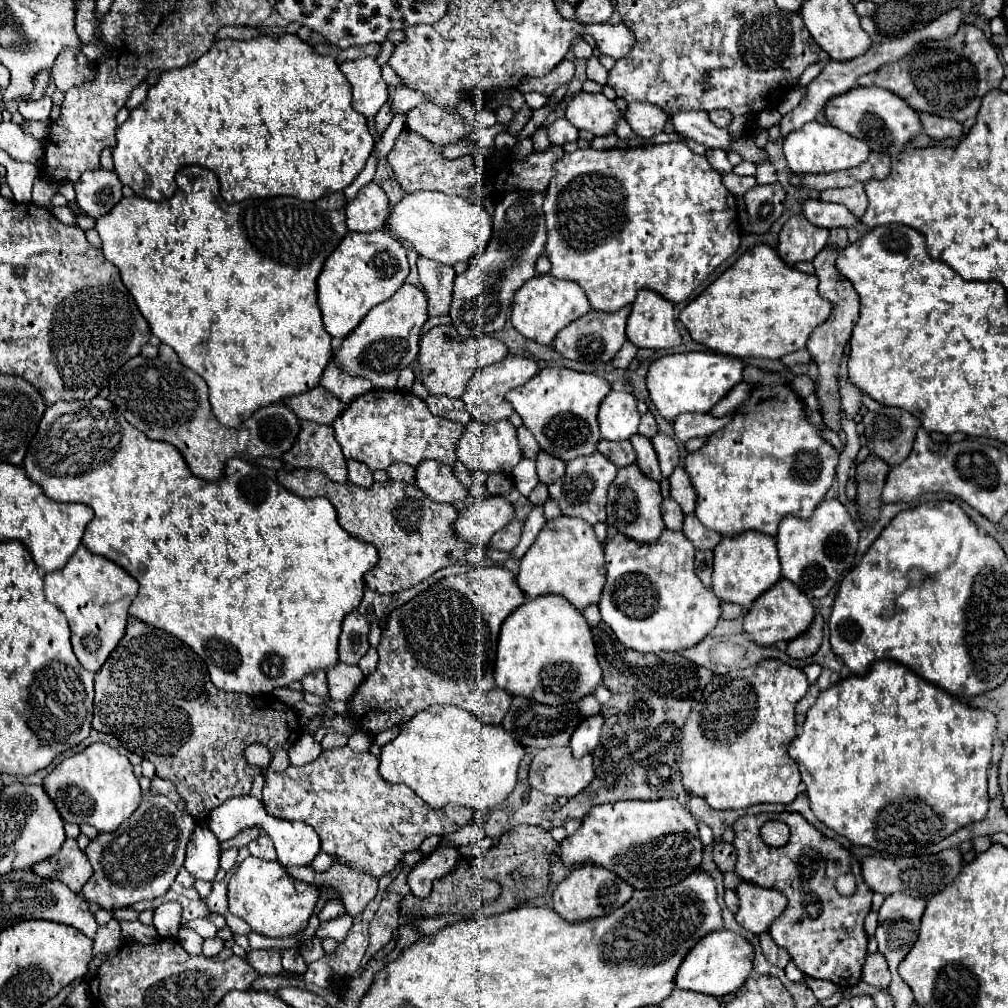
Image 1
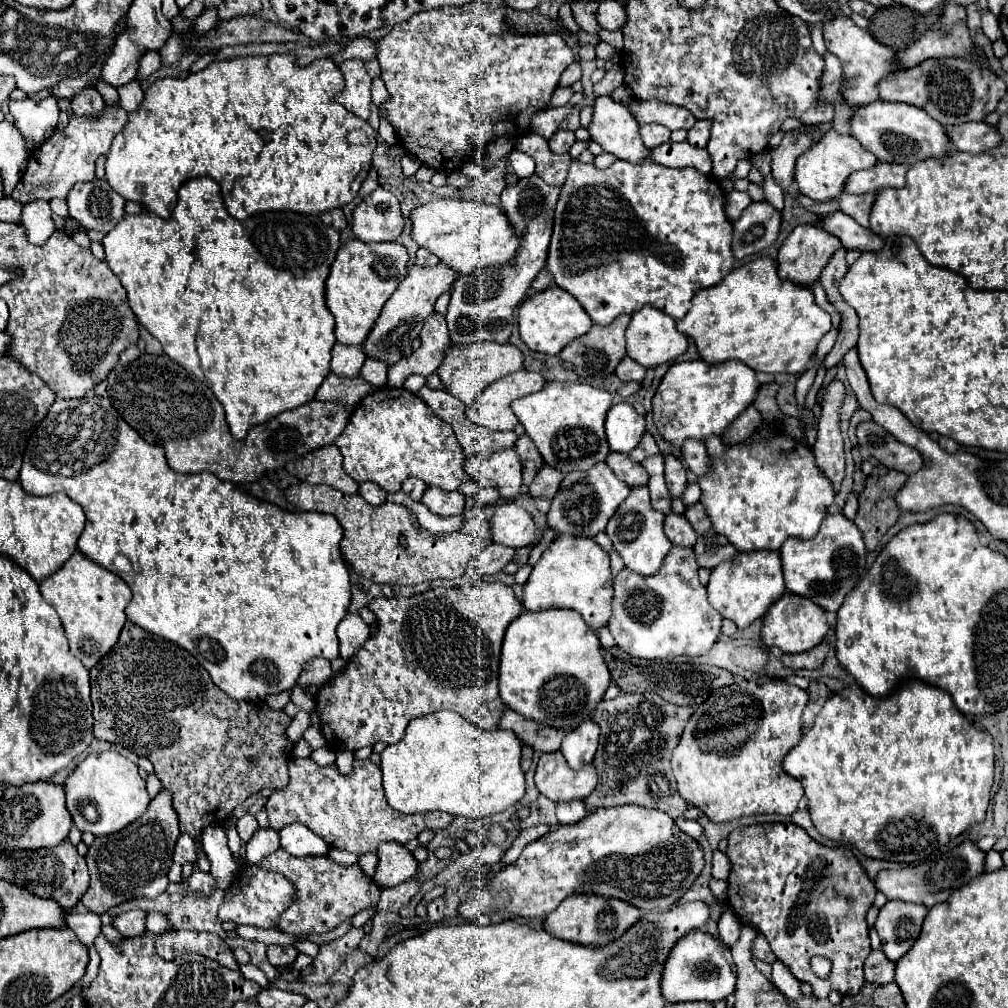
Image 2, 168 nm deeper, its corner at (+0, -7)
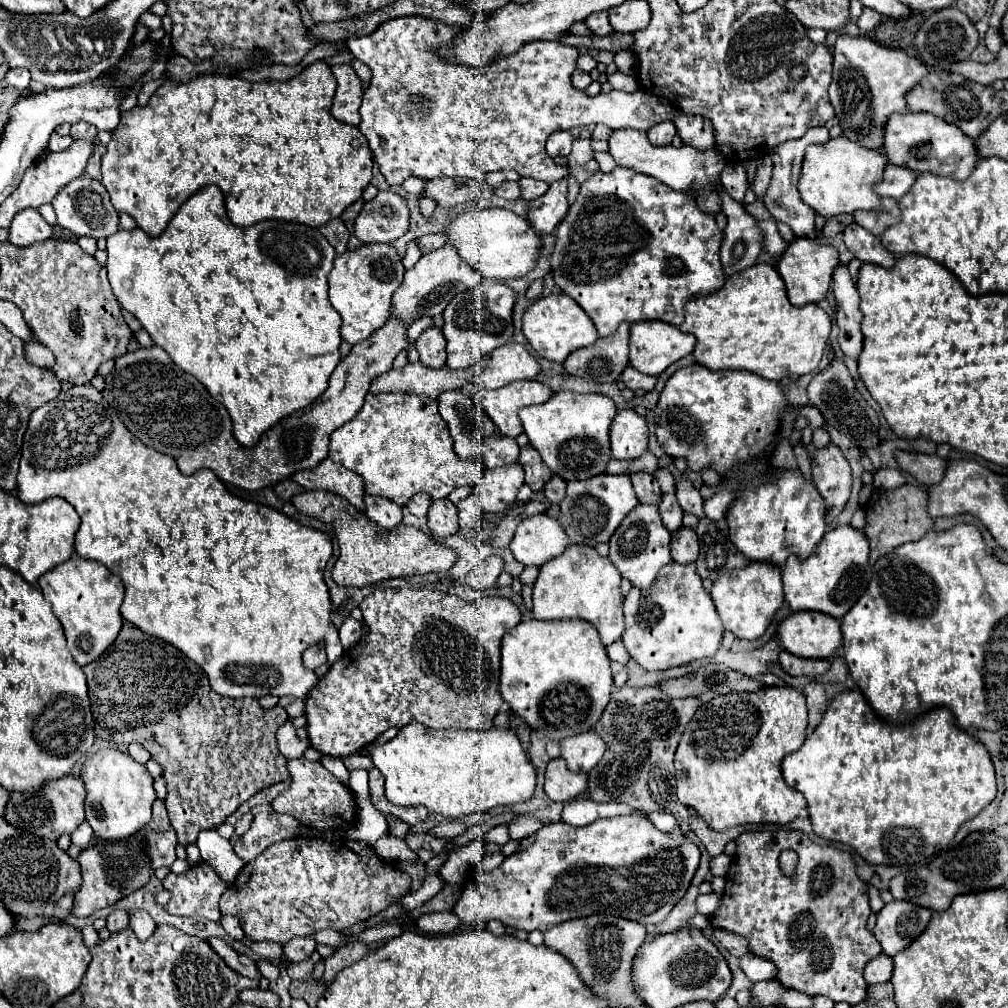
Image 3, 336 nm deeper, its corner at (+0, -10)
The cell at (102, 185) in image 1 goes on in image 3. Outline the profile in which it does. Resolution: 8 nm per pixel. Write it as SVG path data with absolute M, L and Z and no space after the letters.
M83 175L79 179L71 181L71 185L63 187L59 197L55 197L55 201L51 205L55 207L57 223L61 227L69 229L77 237L87 235L87 237L95 237L95 239L99 239L99 237L107 239L109 235L117 233L117 229L119 229L119 213L113 207L105 185L101 181L91 179L89 175Z

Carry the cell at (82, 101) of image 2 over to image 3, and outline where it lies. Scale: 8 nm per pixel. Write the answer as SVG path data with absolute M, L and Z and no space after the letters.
M79 121L79 123L75 123L73 127L71 127L71 137L73 139L95 139L97 137L97 127L93 127L91 123L83 123L83 121Z

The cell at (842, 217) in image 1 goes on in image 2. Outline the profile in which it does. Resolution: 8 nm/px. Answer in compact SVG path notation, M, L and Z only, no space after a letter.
M835 212L823 218L825 230L837 236L845 250L859 250L859 252L879 252L883 248L883 238L877 236L873 230L859 226L851 216L843 212Z

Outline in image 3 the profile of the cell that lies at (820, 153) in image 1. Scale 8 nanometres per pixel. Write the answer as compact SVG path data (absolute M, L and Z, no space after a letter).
M843 135L829 139L825 145L809 145L799 179L801 199L825 219L839 213L853 213L857 209L877 209L879 195L871 191L871 185L879 181L885 165L887 159L883 153L849 141Z

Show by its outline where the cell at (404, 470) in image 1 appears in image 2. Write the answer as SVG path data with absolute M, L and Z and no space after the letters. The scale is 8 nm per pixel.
M409 478L409 480L403 482L403 486L401 486L401 490L403 490L411 500L415 500L415 502L421 502L421 496L423 496L425 488L427 488L427 484L425 484L423 480L419 480L419 478Z

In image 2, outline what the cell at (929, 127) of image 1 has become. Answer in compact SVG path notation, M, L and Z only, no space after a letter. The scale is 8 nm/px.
M967 122L951 126L949 138L959 152L969 152L969 154L987 152L999 146L1001 142L1001 134L997 132L997 128L989 126L987 122Z

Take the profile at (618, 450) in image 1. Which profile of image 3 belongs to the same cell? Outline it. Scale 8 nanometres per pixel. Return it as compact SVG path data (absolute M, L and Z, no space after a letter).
M631 473L629 475L631 481L633 481L633 489L637 493L637 499L641 503L659 503L659 497L661 497L661 489L659 489L659 483L655 481L653 475L649 473Z

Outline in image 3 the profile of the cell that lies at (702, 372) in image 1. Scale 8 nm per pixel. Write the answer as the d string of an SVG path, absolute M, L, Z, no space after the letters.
M689 365L675 371L655 407L657 441L671 457L685 457L693 471L713 467L725 473L731 465L765 451L779 427L779 411L787 405L779 385L749 371L711 371Z

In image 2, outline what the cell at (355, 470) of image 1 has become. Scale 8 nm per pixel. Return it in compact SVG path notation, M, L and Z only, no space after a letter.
M361 482L359 484L359 494L365 502L369 502L371 506L381 506L385 504L385 496L387 492L383 488L379 488L375 482Z

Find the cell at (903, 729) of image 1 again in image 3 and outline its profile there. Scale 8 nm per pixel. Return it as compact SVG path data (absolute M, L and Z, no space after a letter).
M858 689L843 691L829 703L823 721L799 751L785 755L781 769L785 783L805 795L813 831L823 839L853 847L873 865L913 865L927 859L937 847L953 841L957 829L979 815L997 793L989 751L957 727L947 707L933 707L907 723L889 723L871 713Z

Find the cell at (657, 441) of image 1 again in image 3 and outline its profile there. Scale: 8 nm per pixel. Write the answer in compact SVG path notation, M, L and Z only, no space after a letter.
M681 475L675 481L675 495L677 495L677 501L683 507L683 511L693 513L697 517L705 515L703 513L703 497L699 495L699 489L695 489L695 485L685 475Z

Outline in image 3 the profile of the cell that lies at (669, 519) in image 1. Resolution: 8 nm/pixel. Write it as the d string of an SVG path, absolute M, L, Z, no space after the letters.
M679 527L671 535L671 557L677 563L693 563L699 555L697 533L691 527Z

